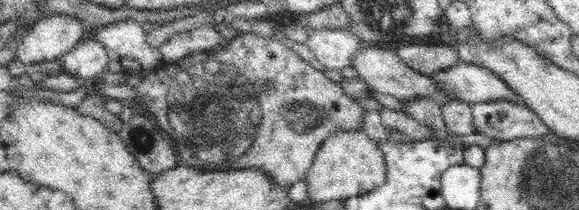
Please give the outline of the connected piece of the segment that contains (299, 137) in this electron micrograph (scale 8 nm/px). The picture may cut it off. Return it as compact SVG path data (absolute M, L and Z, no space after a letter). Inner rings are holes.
M243 33L225 48L193 51L174 63L162 60L138 75L107 70L96 81L105 84L125 82L132 86L136 96L124 104L136 112L147 112L168 132L176 156L185 167L199 170L263 167L272 178L291 186L304 180L317 149L329 136L341 131L361 132L363 115L367 111L341 89L340 83L331 81L323 73L277 38Z

